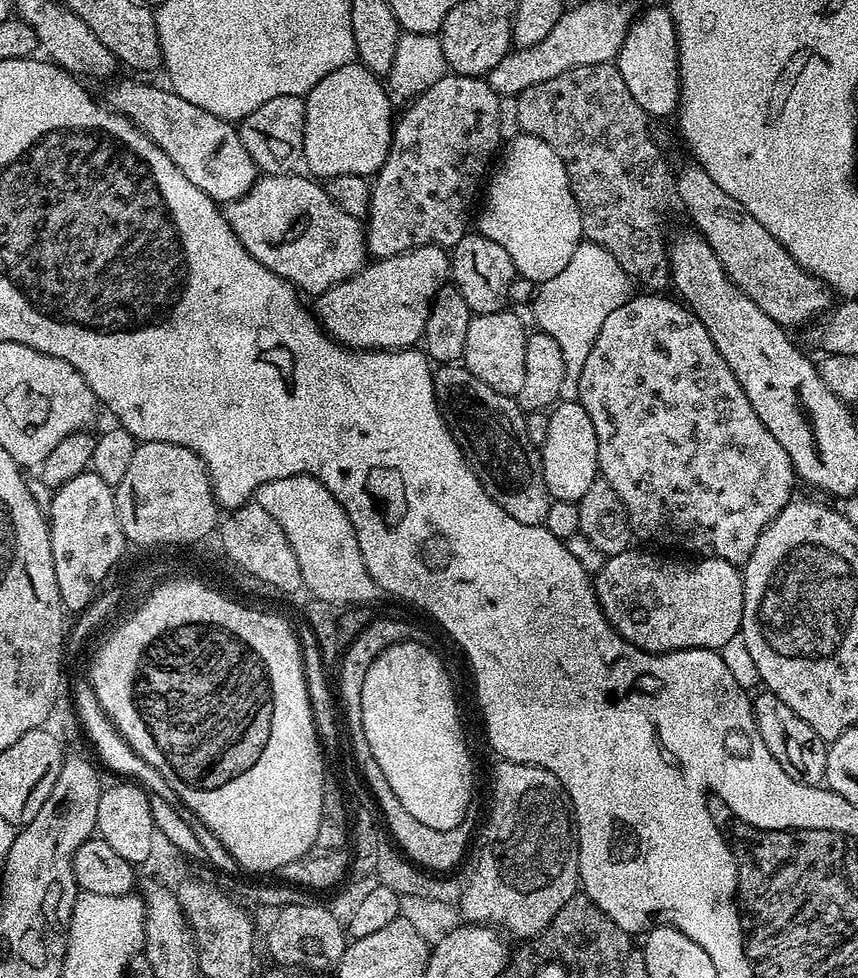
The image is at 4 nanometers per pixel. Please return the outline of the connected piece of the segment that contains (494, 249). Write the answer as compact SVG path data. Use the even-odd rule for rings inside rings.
M472 230L464 235L450 249L452 270L451 283L466 298L466 306L473 314L494 314L505 307L508 295L512 292L512 283L518 280L514 262L510 262L510 254L498 246L498 242L490 242L481 232Z

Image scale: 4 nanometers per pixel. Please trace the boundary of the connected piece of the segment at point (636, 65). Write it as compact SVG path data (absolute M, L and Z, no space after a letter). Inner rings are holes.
M667 7L648 8L637 15L628 27L622 50L614 61L626 82L626 90L649 117L668 116L677 111L680 103L680 63L676 45L676 23Z

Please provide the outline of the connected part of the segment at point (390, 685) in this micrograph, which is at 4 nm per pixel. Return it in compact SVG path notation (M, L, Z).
M403 640L386 650L382 650L374 662L370 662L370 670L366 670L366 682L362 682L362 730L366 730L366 742L370 746L370 754L374 754L374 762L378 762L382 774L386 774L386 782L390 782L390 790L398 794L398 802L418 818L423 824L436 824L436 828L448 828L448 824L456 824L460 814L469 811L468 791L472 788L472 756L468 753L468 744L464 741L464 728L460 725L460 708L456 705L456 688L452 685L452 676L448 668L420 640Z

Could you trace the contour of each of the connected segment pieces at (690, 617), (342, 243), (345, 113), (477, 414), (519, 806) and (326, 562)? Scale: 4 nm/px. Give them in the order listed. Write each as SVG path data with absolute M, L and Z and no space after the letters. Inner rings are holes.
M633 546L622 554L607 557L602 570L594 576L596 601L619 636L644 652L673 652L687 648L719 650L726 646L726 642L740 635L744 578L737 565L718 558L700 558L695 561L697 564L683 564L668 556L643 552L639 547Z
M261 175L250 191L227 205L226 215L238 242L242 242L244 249L259 264L282 279L289 280L301 293L312 292L311 295L317 297L335 284L341 284L346 278L358 274L369 263L366 228L357 217L346 214L346 210L334 203L323 183L307 175L296 175Z
M353 62L330 70L304 97L302 164L313 177L358 174L372 178L384 165L392 145L394 115L393 97L385 85L385 89L380 85L380 80L381 77L364 64Z
M460 362L439 365L433 371L432 381L440 416L486 494L490 494L510 518L527 524L543 524L550 497L542 474L540 449L531 444L526 434L525 413L520 405L513 397L490 390L486 382L478 382Z
M500 760L497 765L492 776L492 809L488 812L484 841L480 844L472 877L467 877L464 885L458 911L467 923L495 926L509 937L531 938L539 936L554 914L558 914L558 910L562 910L562 906L577 895L580 863L576 818L572 815L572 803L562 782L558 782L550 770L533 764L515 764L509 760Z
M291 476L266 482L256 490L255 503L262 506L282 526L282 534L290 542L302 570L302 585L308 596L333 606L340 604L368 604L378 589L374 578L362 562L358 538L346 510L326 490L322 482L312 476Z

